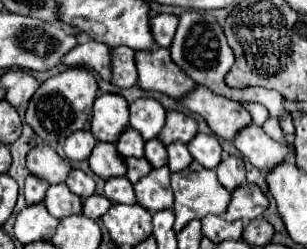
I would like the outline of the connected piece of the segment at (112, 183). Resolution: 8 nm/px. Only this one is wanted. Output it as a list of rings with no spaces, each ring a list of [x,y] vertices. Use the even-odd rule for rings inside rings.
[[[127,177],[107,179],[107,183],[105,183],[105,197],[111,203],[127,203],[127,205],[135,203],[135,191],[133,191],[133,185],[129,183]]]

